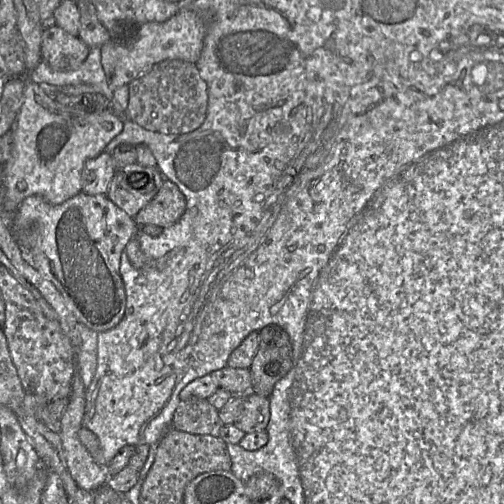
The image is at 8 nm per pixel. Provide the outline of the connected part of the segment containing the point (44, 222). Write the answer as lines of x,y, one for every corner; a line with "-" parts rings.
82,191
76,196
58,205
50,204
39,196
28,196
22,201
22,203
13,213
12,222
8,223
8,227
10,228
14,240
20,248
24,261
36,269
43,278
50,281
55,286
55,288
63,297
67,308
72,312
77,322
86,325
88,328
97,333
109,331
115,328
121,322
126,310
126,292
120,273
120,262
125,247
132,239
135,238
140,230
140,226
134,220
134,217
131,217
117,207
106,195
88,195

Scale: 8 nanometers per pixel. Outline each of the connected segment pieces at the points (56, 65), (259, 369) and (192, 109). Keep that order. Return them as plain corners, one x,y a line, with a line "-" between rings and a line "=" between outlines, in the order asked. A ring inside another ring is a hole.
58,25
45,26
41,43
42,60
53,70
76,70
85,61
89,47
80,39
64,31
=
271,324
260,331
259,347
249,368
252,391
269,397
275,384
294,367
293,350
288,333
=
183,60
157,63
127,86
127,116
146,130
162,134
186,134
198,129
205,121
207,85
193,63

